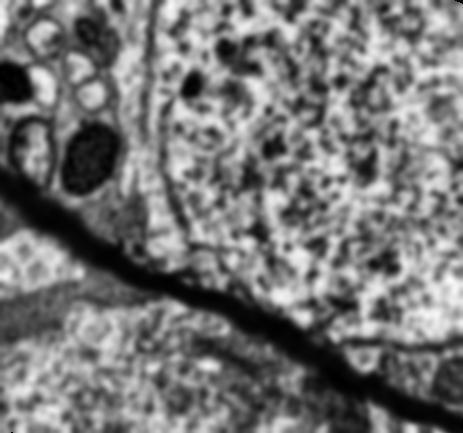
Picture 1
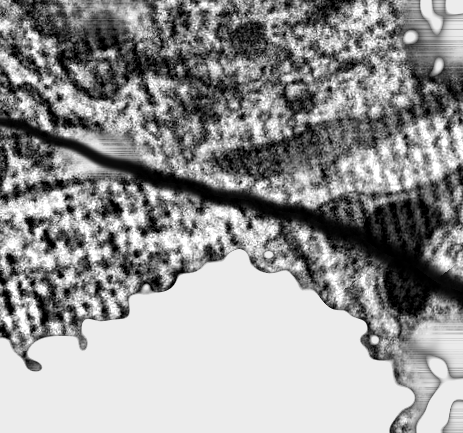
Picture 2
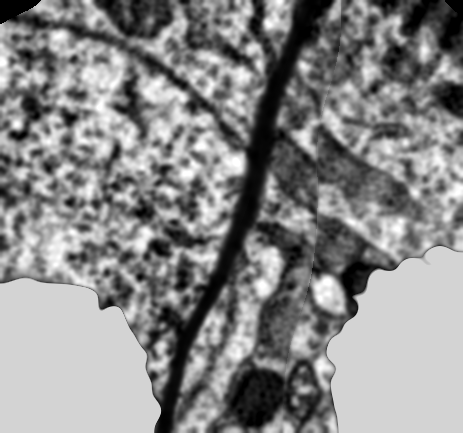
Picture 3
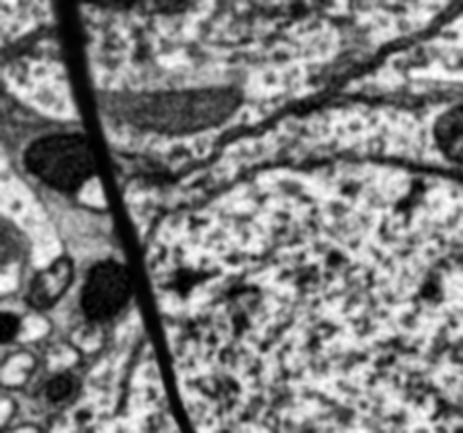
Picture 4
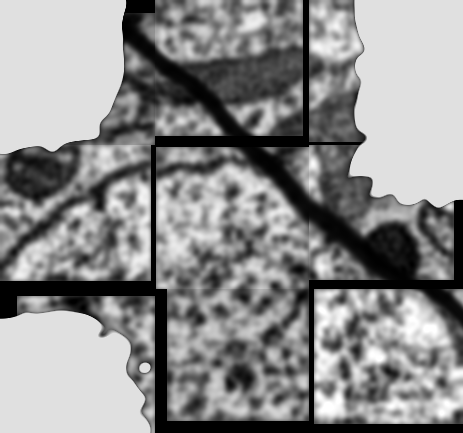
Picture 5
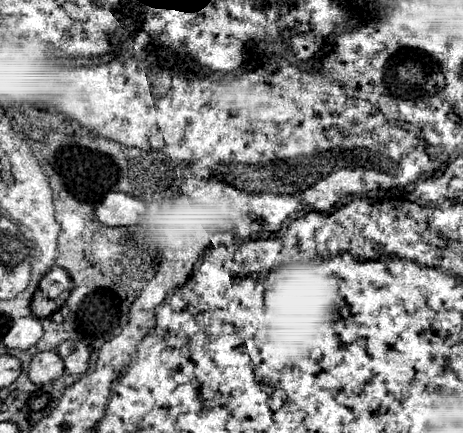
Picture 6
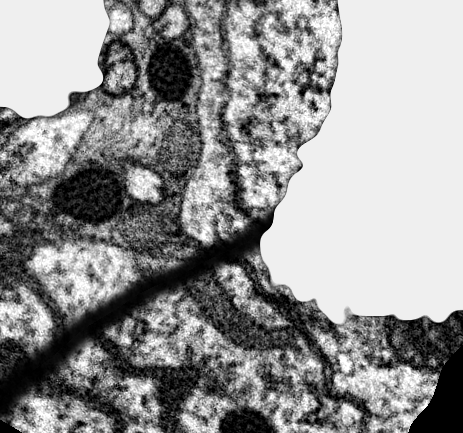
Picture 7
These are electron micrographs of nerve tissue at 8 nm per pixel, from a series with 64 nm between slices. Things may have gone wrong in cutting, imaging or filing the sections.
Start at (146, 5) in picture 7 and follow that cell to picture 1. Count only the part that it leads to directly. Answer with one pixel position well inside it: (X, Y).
(77, 66)

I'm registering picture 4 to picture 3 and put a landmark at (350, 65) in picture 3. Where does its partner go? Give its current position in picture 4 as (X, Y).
(209, 31)

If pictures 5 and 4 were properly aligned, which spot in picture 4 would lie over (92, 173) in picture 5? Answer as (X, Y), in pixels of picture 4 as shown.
(420, 153)

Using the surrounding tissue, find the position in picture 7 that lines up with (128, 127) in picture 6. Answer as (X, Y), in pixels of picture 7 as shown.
(99, 256)

